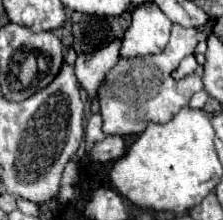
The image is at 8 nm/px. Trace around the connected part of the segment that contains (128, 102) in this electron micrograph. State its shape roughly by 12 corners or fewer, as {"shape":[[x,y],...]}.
{"shape":[[173,26],[161,54],[119,60],[99,88],[105,134],[169,122],[203,88],[179,62],[207,34]]}

